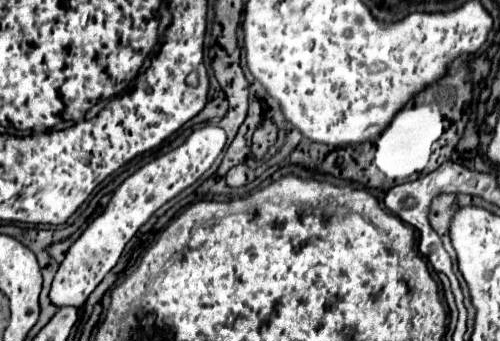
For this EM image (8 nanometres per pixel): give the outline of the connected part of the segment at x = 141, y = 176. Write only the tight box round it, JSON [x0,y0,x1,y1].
[50,125,226,307]

